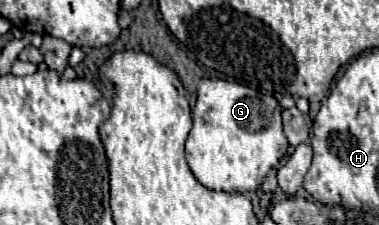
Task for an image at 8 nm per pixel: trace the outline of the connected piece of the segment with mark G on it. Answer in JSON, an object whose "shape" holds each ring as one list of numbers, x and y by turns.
{"shape":[[202,79,197,88,197,100,192,111,194,125,186,141,186,159,194,177,204,187,214,191,228,191,228,193,258,191,270,169,278,165,280,157,290,147,282,131,282,107,278,113,276,105,278,103,274,99,266,95,262,97,260,91,250,89,234,79]]}

